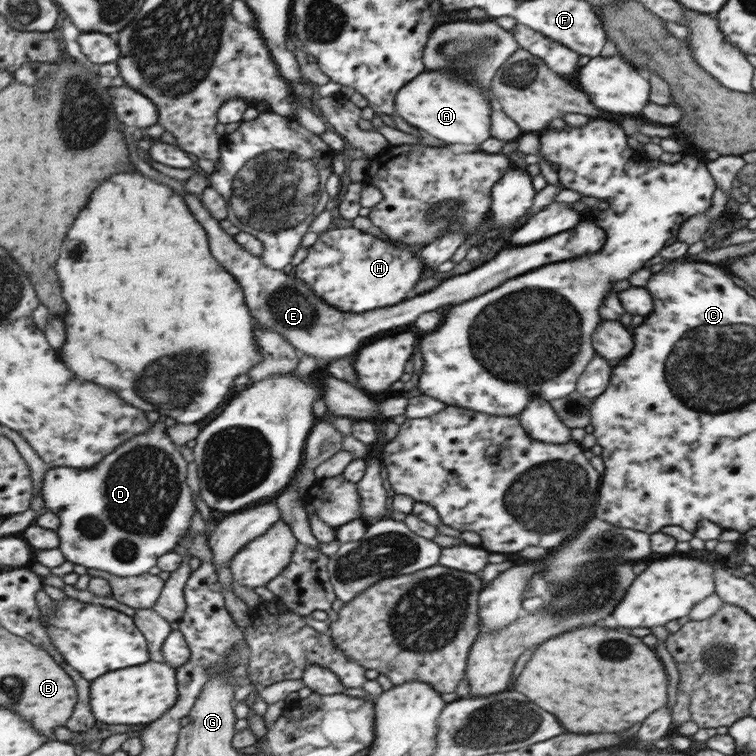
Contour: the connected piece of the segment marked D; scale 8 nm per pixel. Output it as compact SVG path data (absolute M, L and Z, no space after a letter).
M155 424L154 428L146 432L146 434L147 436L139 436L137 440L131 440L129 444L123 444L121 448L117 448L117 452L113 452L111 456L105 456L105 460L93 468L52 467L45 474L44 484L41 489L45 500L45 508L42 512L55 512L55 514L64 518L61 528L57 530L57 534L61 536L61 548L63 548L67 560L71 560L75 564L81 564L81 566L87 569L97 568L97 570L105 570L105 572L111 572L115 576L139 576L149 572L153 566L158 566L157 560L160 560L161 556L166 556L176 551L181 538L191 528L191 522L193 522L197 506L195 501L193 502L193 489L188 483L188 466L190 463L187 463L179 448L169 439L169 436L166 434L165 424Z

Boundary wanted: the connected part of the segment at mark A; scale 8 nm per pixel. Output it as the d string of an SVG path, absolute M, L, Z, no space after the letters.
M421 72L417 80L411 79L397 91L394 114L402 118L413 128L419 128L423 132L429 132L433 138L445 142L445 144L476 144L480 145L483 140L489 138L489 94L483 88L477 88L477 84L467 84L459 80L460 73L449 72Z

